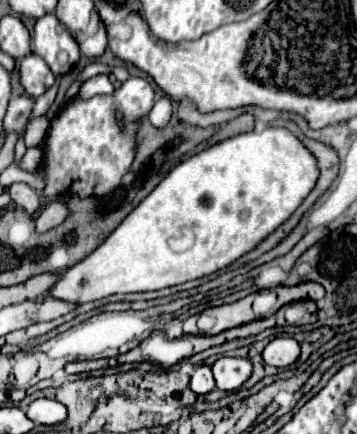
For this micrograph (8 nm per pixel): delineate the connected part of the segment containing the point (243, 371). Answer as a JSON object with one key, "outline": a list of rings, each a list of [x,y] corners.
{"outline":[[[220,358],[212,366],[216,388],[234,392],[252,376],[252,362],[248,358]]]}

